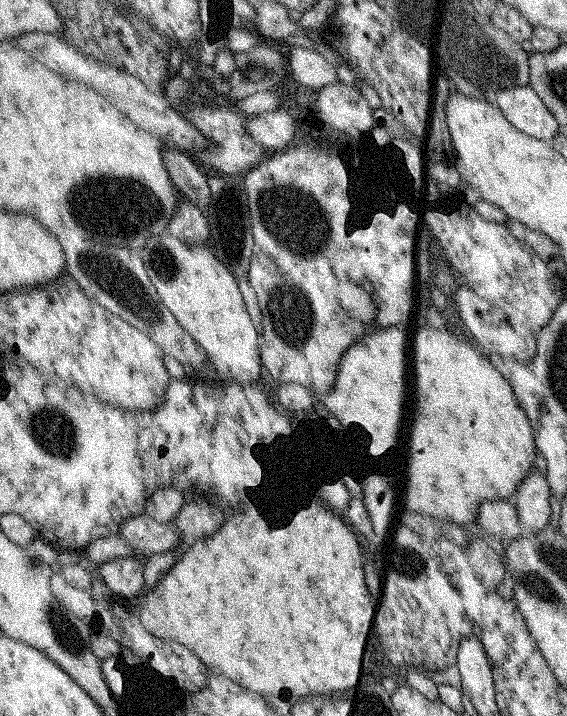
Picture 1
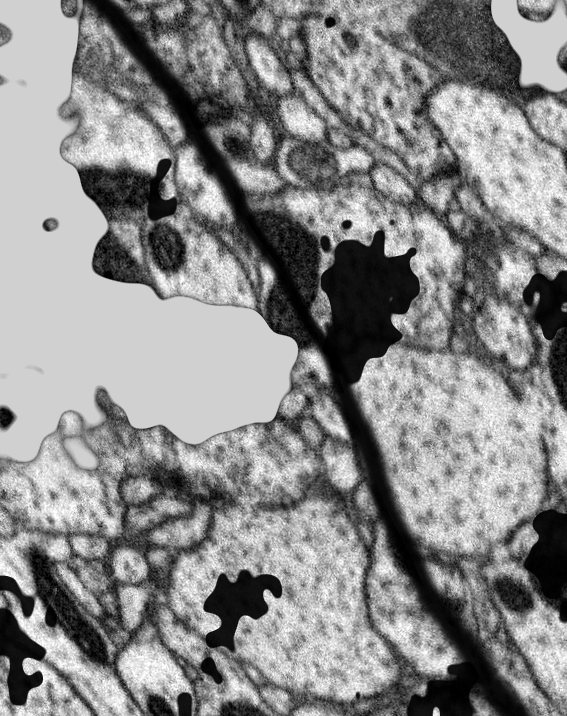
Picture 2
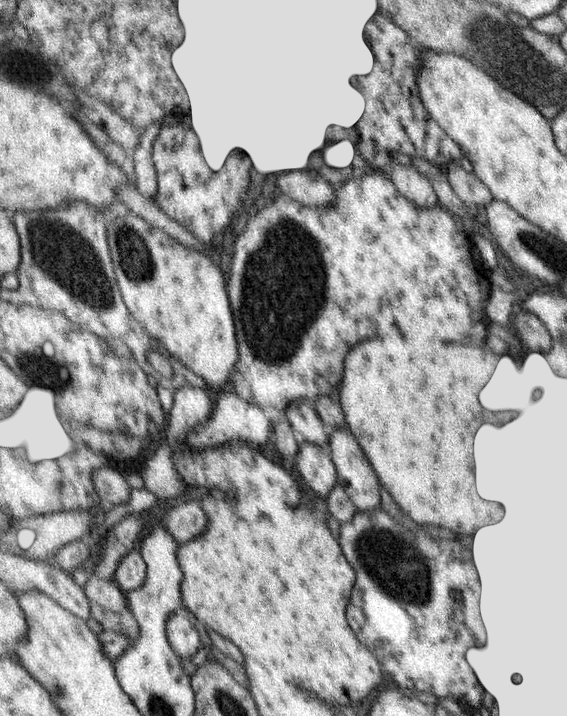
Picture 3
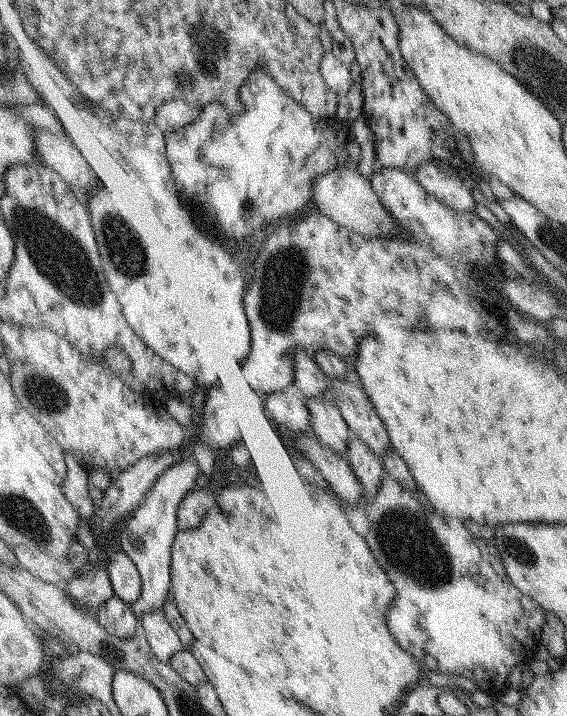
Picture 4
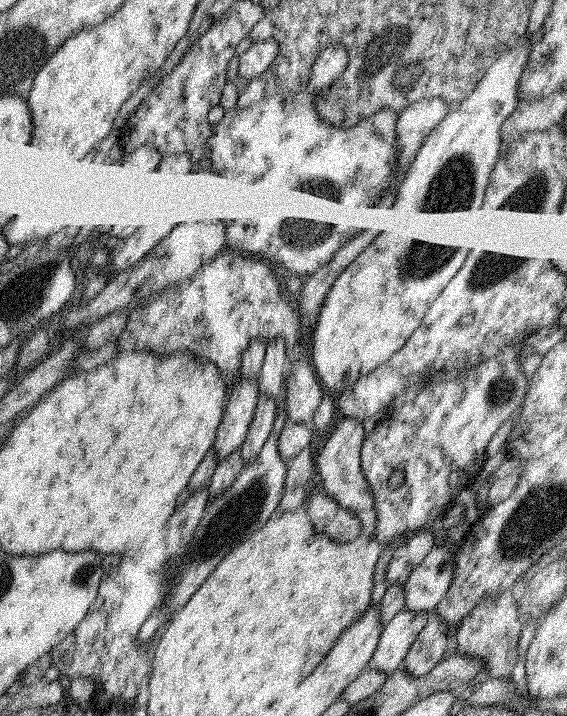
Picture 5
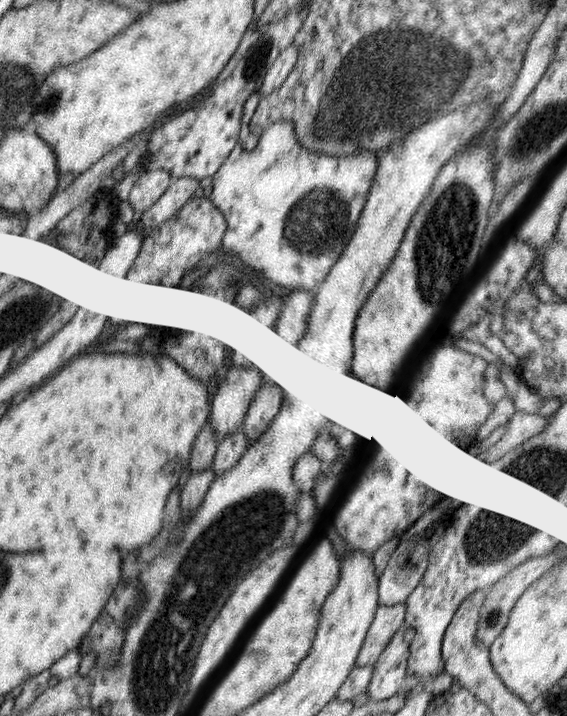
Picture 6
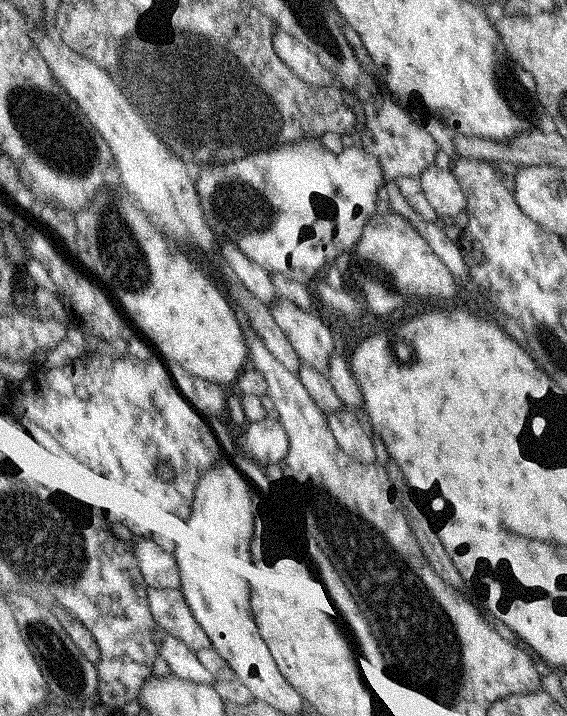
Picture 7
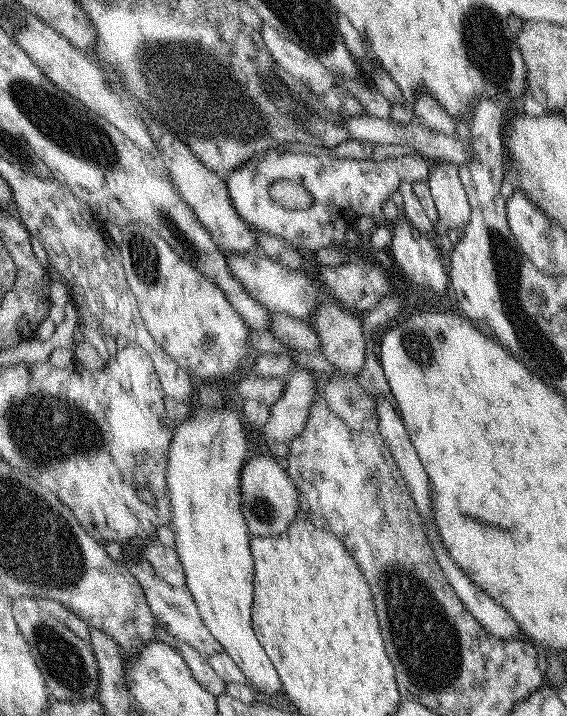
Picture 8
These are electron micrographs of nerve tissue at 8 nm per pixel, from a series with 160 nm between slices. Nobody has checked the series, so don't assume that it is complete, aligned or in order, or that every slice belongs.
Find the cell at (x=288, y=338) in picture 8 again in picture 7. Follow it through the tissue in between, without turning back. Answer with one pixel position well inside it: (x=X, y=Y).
(x=320, y=388)

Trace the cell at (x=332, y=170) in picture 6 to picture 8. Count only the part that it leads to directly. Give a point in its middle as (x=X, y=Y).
(x=349, y=189)

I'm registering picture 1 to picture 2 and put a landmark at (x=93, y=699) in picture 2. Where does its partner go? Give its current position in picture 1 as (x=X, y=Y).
(x=85, y=706)

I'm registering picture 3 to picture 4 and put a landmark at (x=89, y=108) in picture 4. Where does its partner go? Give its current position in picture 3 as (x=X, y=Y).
(x=86, y=106)

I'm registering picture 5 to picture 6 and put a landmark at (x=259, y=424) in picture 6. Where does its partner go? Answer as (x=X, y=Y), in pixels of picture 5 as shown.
(x=262, y=400)

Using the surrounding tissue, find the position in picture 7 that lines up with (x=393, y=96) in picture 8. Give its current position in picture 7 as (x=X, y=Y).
(x=387, y=93)

